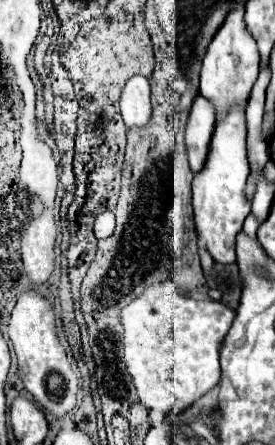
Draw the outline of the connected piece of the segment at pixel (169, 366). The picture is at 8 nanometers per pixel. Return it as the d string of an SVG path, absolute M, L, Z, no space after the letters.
M168 279L168 281L162 281L162 283L150 285L138 299L134 299L130 305L126 305L126 307L122 309L122 325L124 325L124 363L126 363L128 373L130 373L132 379L134 379L134 385L136 385L136 389L138 389L140 401L142 401L150 411L156 409L156 411L162 411L162 413L170 413L170 411L180 413L184 407L188 407L190 403L194 403L196 399L200 399L206 391L210 391L210 389L218 383L218 379L220 379L218 349L220 349L220 343L224 341L226 333L228 333L230 327L232 327L232 319L234 319L234 309L228 309L226 305L222 305L222 303L218 303L218 301L196 301L196 299L192 299L192 297L180 295L180 291L176 289L174 281L170 281L170 279Z

